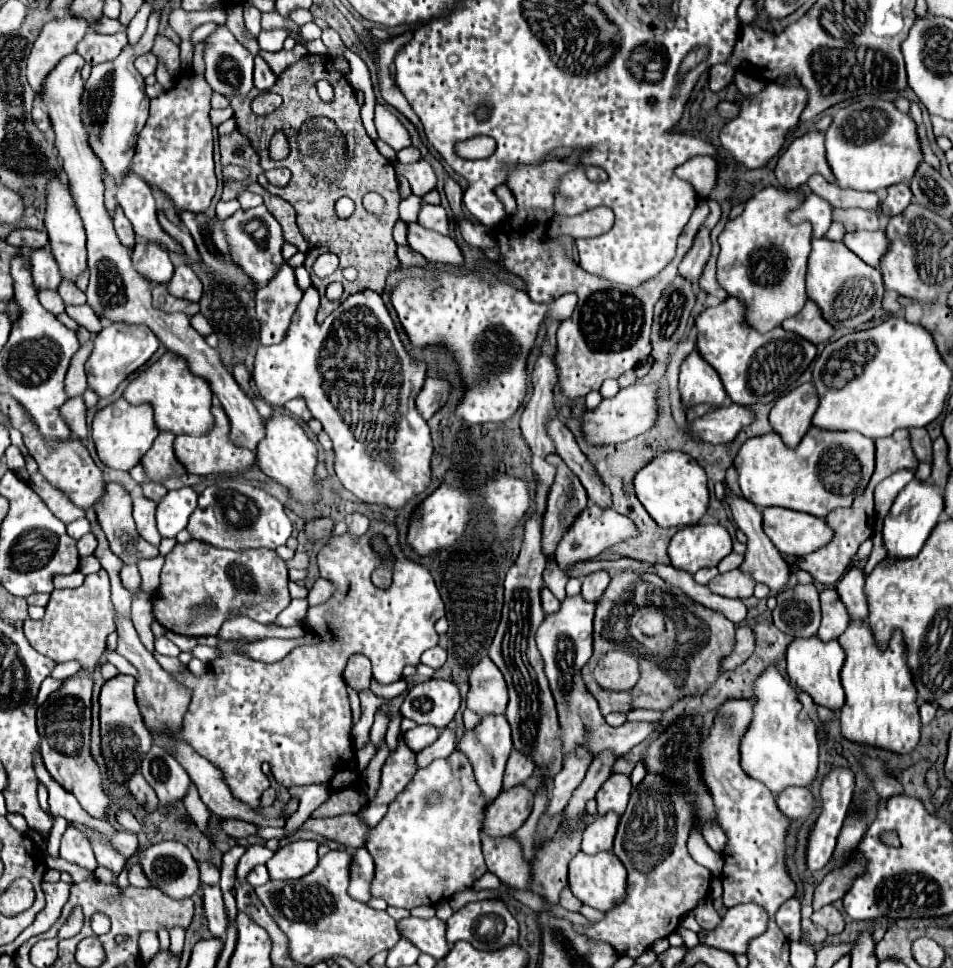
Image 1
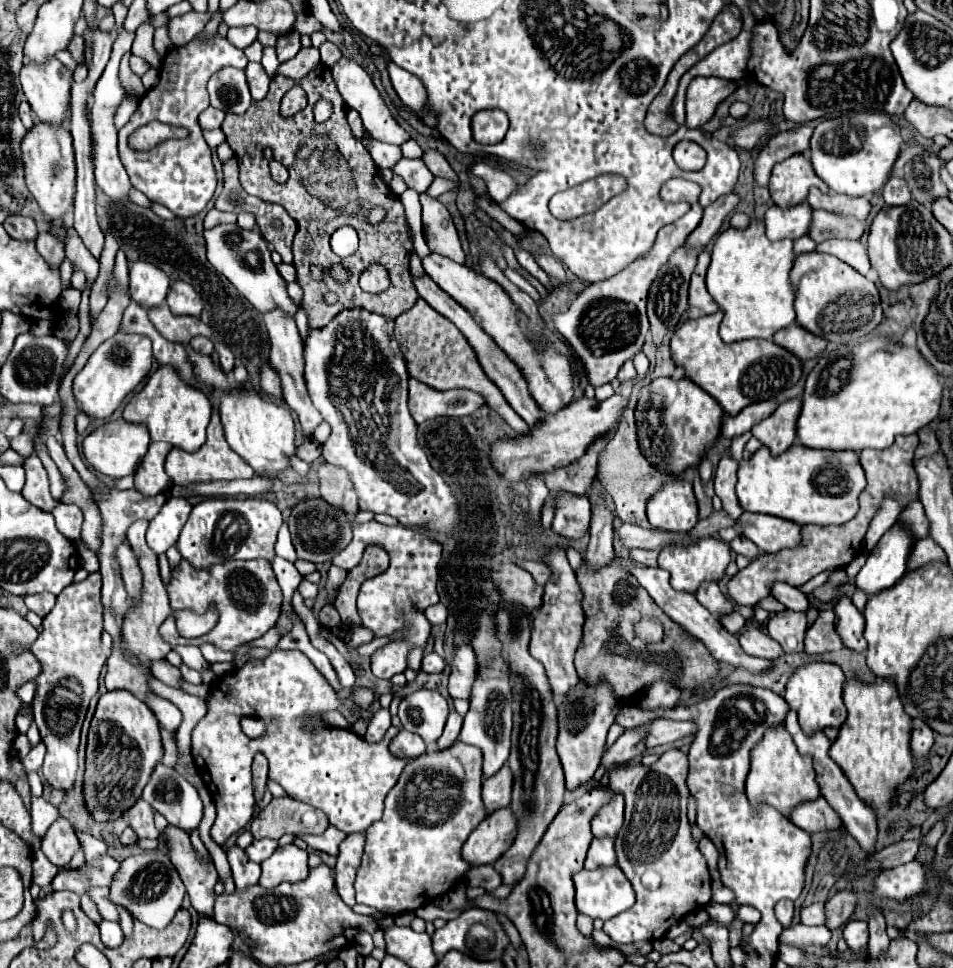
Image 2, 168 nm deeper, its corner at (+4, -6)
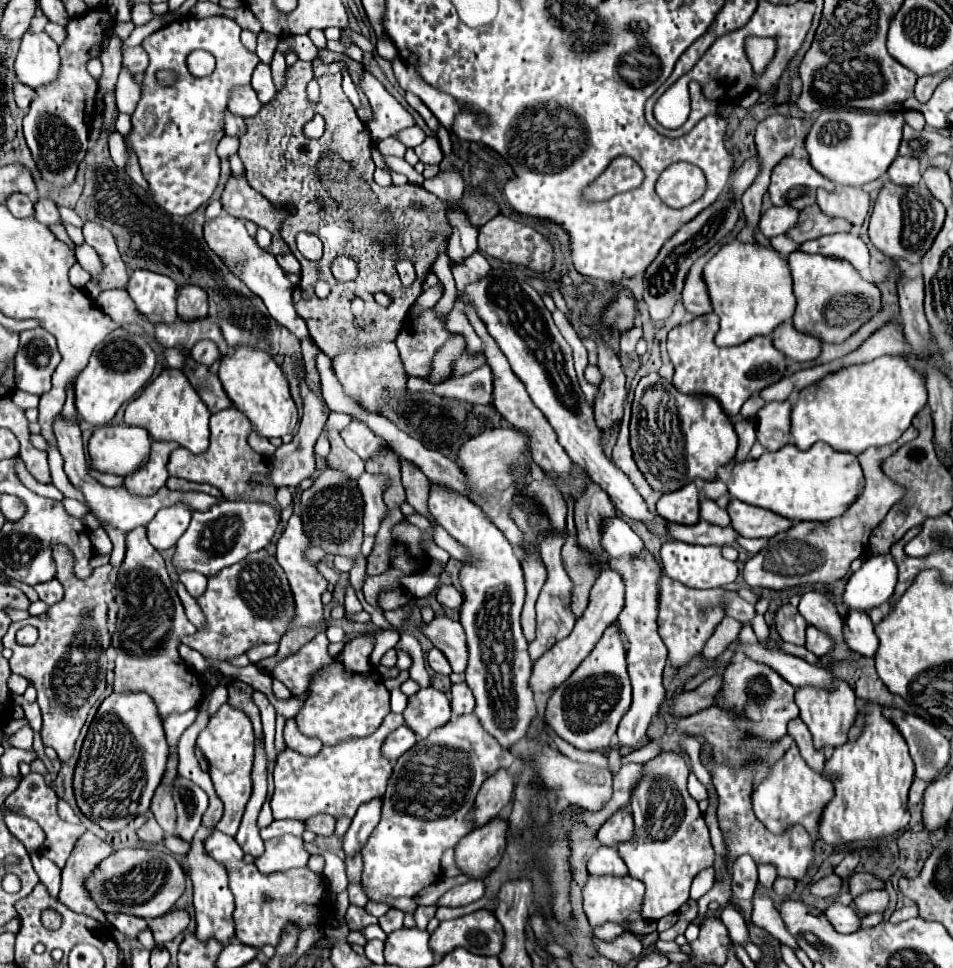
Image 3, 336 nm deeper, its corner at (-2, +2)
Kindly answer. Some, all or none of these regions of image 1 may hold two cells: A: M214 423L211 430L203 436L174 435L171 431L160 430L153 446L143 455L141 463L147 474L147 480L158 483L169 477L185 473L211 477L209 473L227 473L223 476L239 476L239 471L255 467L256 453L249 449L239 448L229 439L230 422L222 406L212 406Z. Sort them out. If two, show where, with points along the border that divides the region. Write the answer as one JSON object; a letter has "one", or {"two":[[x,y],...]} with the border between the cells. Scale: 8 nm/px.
{"A":{"two":[[176,436],[173,442],[174,453],[187,472]]}}

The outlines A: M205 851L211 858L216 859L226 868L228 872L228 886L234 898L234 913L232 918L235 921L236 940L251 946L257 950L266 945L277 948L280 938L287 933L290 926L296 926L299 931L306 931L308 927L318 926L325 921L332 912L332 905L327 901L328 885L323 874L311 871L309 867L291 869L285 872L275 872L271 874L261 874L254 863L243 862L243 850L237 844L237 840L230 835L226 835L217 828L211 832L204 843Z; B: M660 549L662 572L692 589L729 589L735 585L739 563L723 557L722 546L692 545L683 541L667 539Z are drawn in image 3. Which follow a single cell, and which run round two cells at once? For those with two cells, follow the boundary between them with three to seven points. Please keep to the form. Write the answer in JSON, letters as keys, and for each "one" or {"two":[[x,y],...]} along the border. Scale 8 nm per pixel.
{"A":"one","B":"one"}

